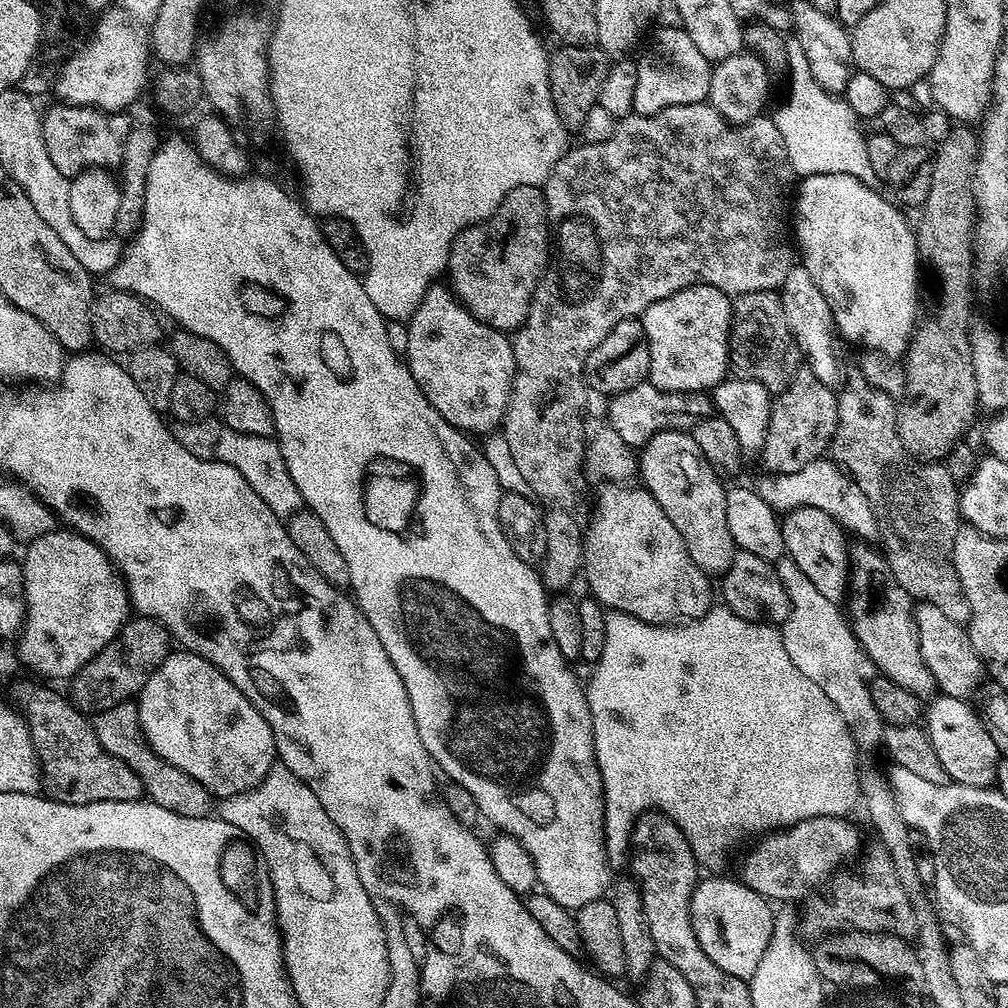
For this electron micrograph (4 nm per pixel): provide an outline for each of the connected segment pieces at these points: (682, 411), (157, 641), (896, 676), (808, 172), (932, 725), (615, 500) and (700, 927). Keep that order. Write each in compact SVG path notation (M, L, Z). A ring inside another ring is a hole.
M644 381L630 391L622 391L608 402L608 424L623 441L635 443L635 434L648 439L659 431L690 430L700 417L711 415L711 399L705 395L688 392L668 392L654 387L651 381ZM631 422L631 426L630 426Z
M129 619L126 624L126 636L127 632L128 648L123 644L123 639L111 640L93 660L86 662L86 666L82 666L72 677L70 700L75 707L95 714L110 710L110 706L118 706L123 700L132 700L148 681L148 675L168 656L170 637L157 620Z
M864 542L853 543L850 548L850 595L846 604L853 608L850 623L852 632L856 635L856 643L863 655L865 652L872 659L875 671L890 678L890 682L898 682L898 686L910 690L910 694L921 698L931 697L937 687L934 674L926 670L922 662L922 652L918 650L918 634L912 617L912 596L893 582L892 571L883 555ZM864 584L884 584L877 590L872 608L864 608Z
M799 51L795 53L791 72L788 101L774 112L774 119L778 134L782 134L782 142L788 151L788 161L792 163L793 173L801 177L850 174L863 184L875 185L878 177L870 166L870 158L866 158L865 133L856 129L858 117L839 95L822 90L822 86L814 82L814 74L810 74L806 54Z
M933 695L923 709L922 727L951 783L990 788L996 783L996 764L1002 757L986 730L981 713L977 709L975 712L970 705L968 700Z
M608 482L603 485L604 488L601 490L600 493L596 496L596 509L592 512L592 517L588 520L588 526L586 522L586 527L583 529L582 532L582 543L583 543L583 555L582 555L582 580L584 578L585 582L588 583L588 588L590 591L591 599L596 600L598 603L600 603L601 606L603 606L605 609L614 611L614 612L628 612L629 615L633 616L634 618L641 620L642 622L646 624L663 624L667 625L669 622L687 622L689 620L697 620L698 618L702 618L705 616L708 611L713 607L714 601L712 601L712 592L714 596L714 588L712 585L712 588L710 585L710 577L706 575L702 570L698 570L698 566L694 566L694 562L690 558L690 554L686 550L686 546L682 542L682 534L678 534L678 530L674 530L674 522L670 522L670 518L666 518L666 514L662 510L662 506L658 506L658 502L654 502L654 498L651 496L651 494L648 493L647 488L643 486L637 486L637 488L628 488L632 486L625 486L623 483L620 482Z
M720 874L713 876L716 876L713 880L701 879L692 892L692 929L702 950L706 950L706 958L710 958L714 966L726 970L726 974L734 974L739 980L748 980L757 975L756 971L761 971L766 959L764 951L774 932L773 905L739 879L723 880Z

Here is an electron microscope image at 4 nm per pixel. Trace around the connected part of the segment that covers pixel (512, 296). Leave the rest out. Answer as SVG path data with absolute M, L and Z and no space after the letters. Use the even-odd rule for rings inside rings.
M534 184L518 186L506 193L500 207L489 220L463 228L454 238L446 265L446 277L449 280L447 283L471 316L502 333L515 333L526 322L532 296L545 279L544 267L548 264L548 248L550 252L550 217L543 187Z

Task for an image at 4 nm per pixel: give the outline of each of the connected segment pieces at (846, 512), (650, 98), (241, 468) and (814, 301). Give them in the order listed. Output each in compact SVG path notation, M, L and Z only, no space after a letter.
M828 458L811 460L797 472L781 472L776 475L764 474L754 484L755 490L777 513L790 512L794 508L817 508L826 510L853 537L864 542L872 542L880 535L876 516L872 513L870 502L856 481L848 475L841 465Z
M680 26L664 28L652 40L644 57L636 60L638 82L634 86L633 113L638 116L658 114L670 106L702 104L707 101L713 65L694 46L690 34Z
M224 430L216 437L215 459L226 462L226 466L234 466L246 482L250 482L250 490L270 506L275 516L287 518L297 511L301 503L300 491L297 490L292 475L288 473L288 467L284 456L280 452L280 445L275 439L266 436L251 436L241 432Z
M794 266L790 274L786 274L783 284L778 289L780 305L786 314L786 322L792 327L792 334L796 338L807 367L825 386L835 389L841 383L840 364L836 361L836 352L832 344L834 337L834 325L832 323L832 311L814 278L810 278L808 271L802 266Z

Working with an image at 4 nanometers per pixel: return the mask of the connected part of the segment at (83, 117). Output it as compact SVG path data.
M53 103L53 108L43 113L46 151L54 165L66 177L88 168L112 170L121 163L123 144L133 127L124 112L103 112L100 108L87 108L77 104Z

